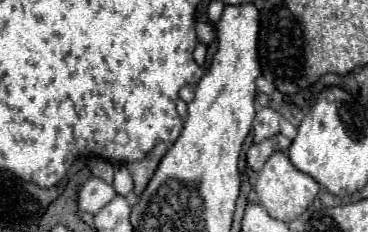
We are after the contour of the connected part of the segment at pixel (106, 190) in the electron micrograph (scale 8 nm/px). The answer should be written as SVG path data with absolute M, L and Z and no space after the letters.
M88 178L84 182L84 186L80 188L80 194L78 194L78 208L82 212L90 212L90 214L96 214L98 210L102 210L112 198L116 196L114 188L110 184L106 184L104 180L100 178Z

